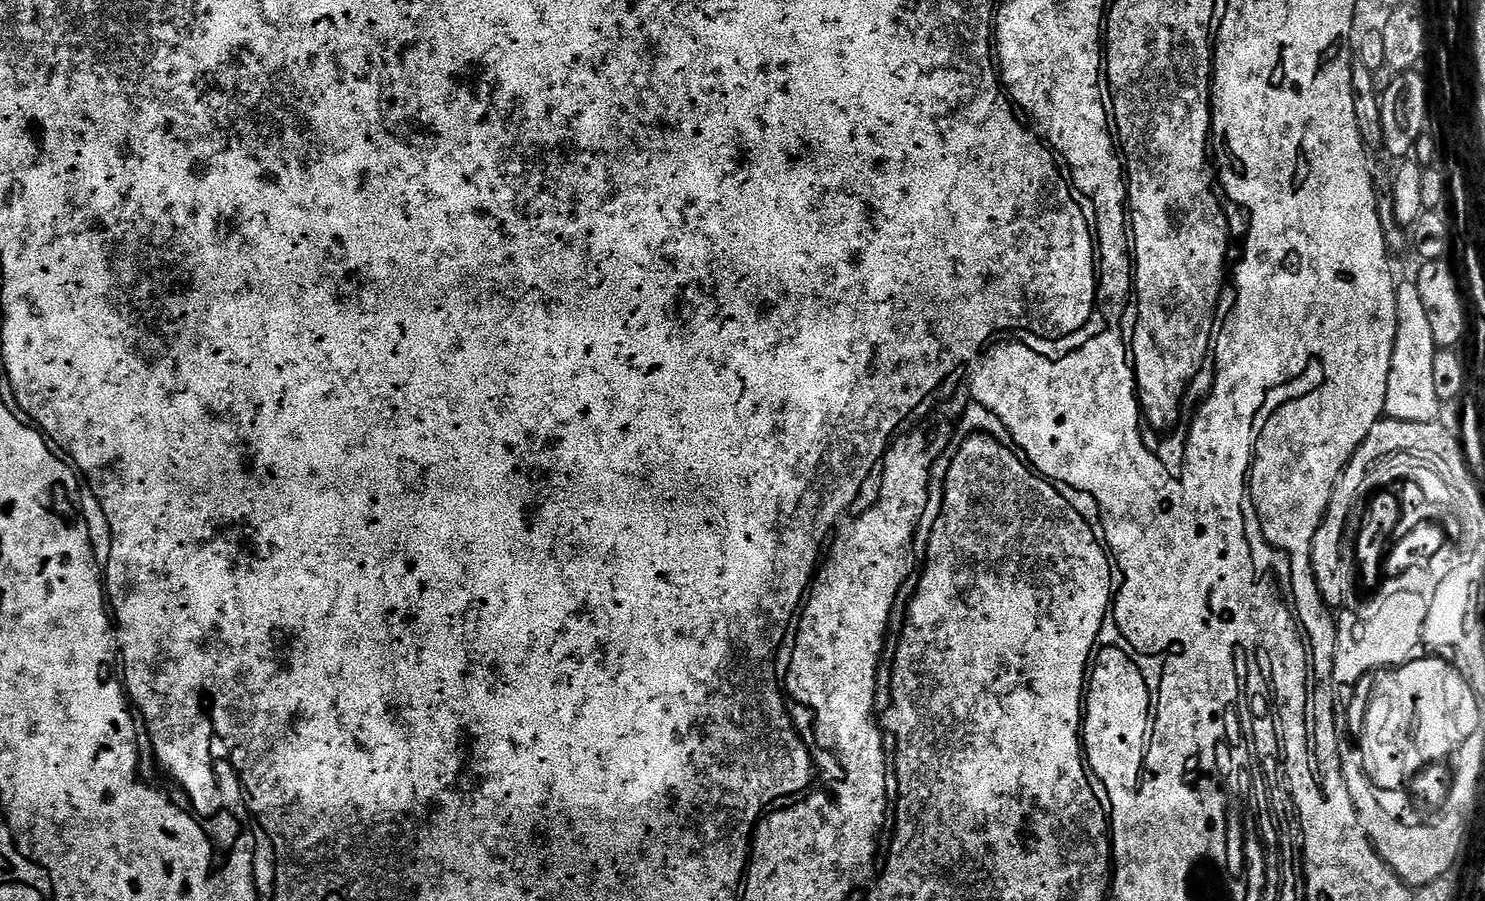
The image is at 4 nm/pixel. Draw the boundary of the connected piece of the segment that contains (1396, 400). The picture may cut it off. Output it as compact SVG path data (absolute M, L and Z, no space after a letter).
M1415 282L1401 283L1397 287L1396 305L1398 306L1396 337L1394 354L1390 362L1390 378L1386 386L1384 416L1390 420L1430 424L1441 419L1440 411L1442 411L1438 393L1434 391L1434 358L1438 349L1434 342L1433 331L1430 330L1425 303L1422 302L1422 296Z

